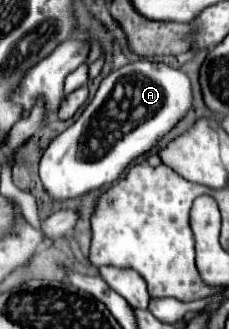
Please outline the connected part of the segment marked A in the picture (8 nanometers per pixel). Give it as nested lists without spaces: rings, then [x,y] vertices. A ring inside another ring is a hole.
[[[138,60],[110,72],[80,118],[58,134],[40,160],[40,180],[52,200],[72,200],[120,178],[138,158],[150,152],[192,108],[190,78],[172,66]]]

